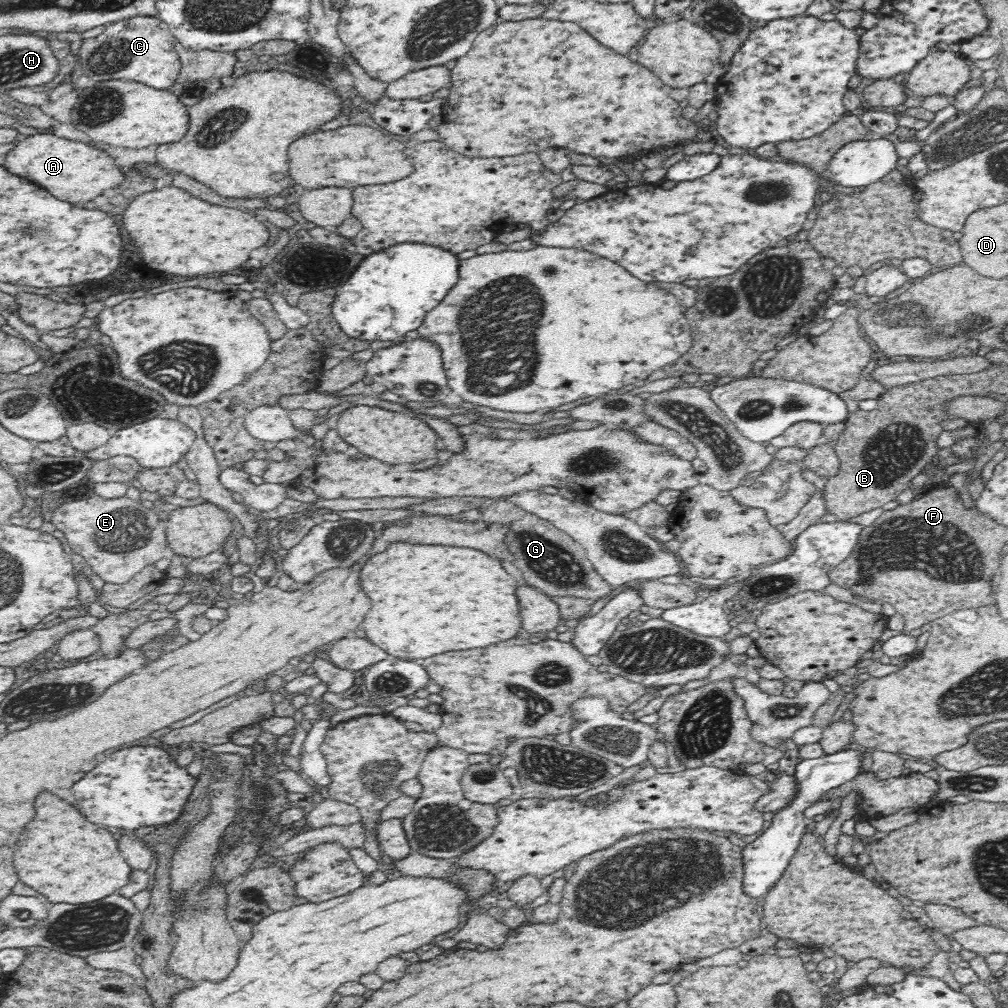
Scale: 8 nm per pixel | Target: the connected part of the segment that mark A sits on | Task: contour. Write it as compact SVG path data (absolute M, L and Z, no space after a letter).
M43 132L27 136L24 141L18 142L14 149L10 150L6 155L3 168L12 175L18 175L36 183L36 185L48 191L58 200L63 200L73 205L93 200L96 196L100 196L107 188L118 190L118 186L124 180L121 168L117 168L116 164L114 164L114 158L111 158L103 150L93 148L88 143L59 138Z

